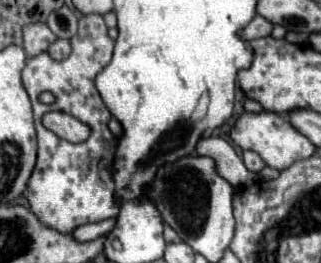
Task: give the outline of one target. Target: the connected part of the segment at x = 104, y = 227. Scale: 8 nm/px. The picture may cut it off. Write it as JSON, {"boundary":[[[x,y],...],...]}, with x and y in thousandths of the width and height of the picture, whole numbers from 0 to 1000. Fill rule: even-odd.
{"boundary":[[[333,833],[333,840],[308,840],[308,848],[271,848],[271,856],[252,856],[246,871],[234,871],[227,901],[234,901],[234,916],[265,924],[265,916],[290,916],[290,909],[340,886],[352,863],[358,863],[358,833]]]}

